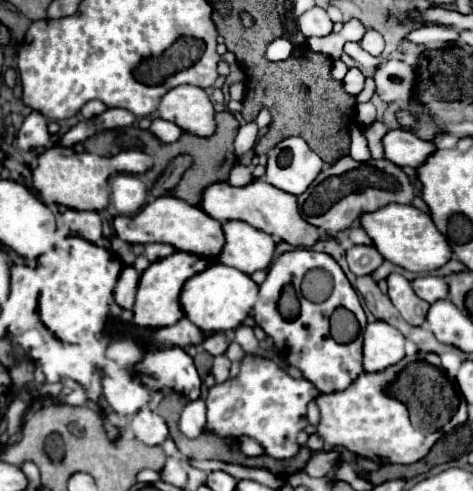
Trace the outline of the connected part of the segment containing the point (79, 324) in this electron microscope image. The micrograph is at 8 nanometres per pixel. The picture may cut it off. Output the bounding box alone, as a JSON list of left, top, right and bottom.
[39,237,121,343]

